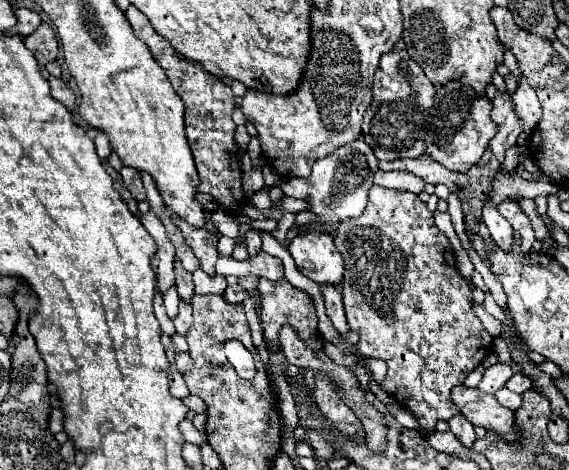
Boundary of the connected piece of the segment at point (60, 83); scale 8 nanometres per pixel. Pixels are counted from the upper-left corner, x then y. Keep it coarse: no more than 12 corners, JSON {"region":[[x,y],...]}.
{"region":[[50,76],[50,94],[68,110],[76,108],[76,96],[62,78]]}

